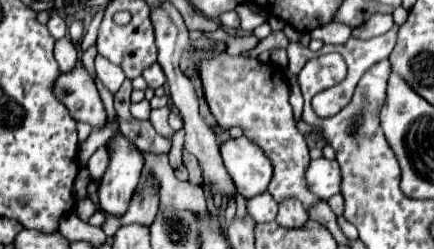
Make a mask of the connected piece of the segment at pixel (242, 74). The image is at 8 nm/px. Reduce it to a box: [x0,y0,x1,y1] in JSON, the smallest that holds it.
[196,54,320,210]

